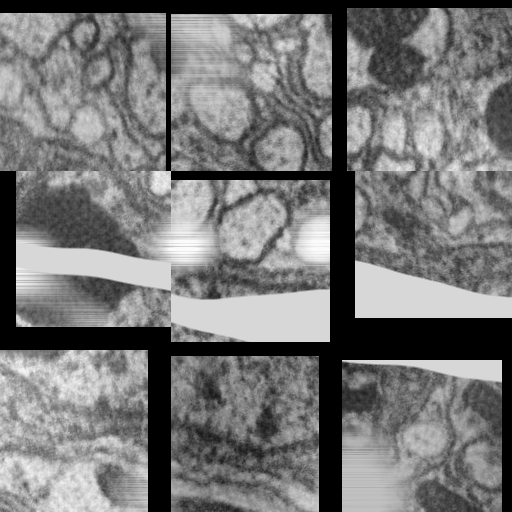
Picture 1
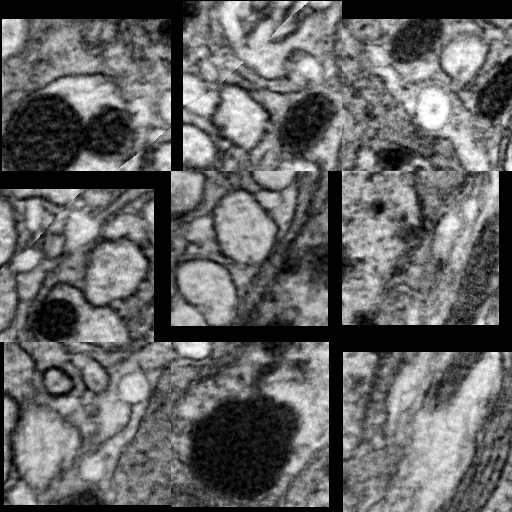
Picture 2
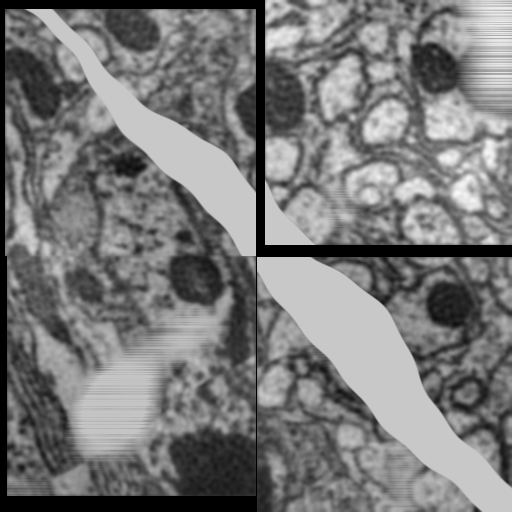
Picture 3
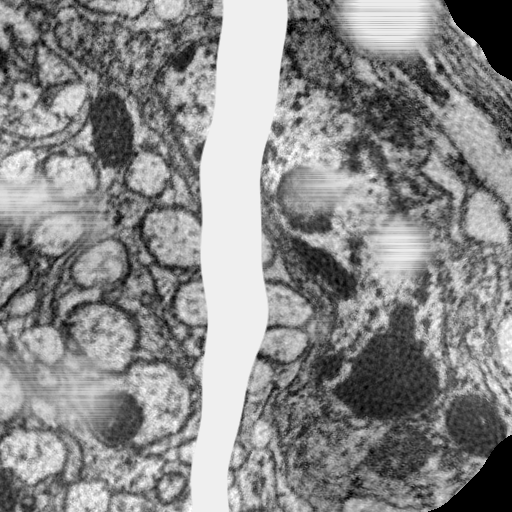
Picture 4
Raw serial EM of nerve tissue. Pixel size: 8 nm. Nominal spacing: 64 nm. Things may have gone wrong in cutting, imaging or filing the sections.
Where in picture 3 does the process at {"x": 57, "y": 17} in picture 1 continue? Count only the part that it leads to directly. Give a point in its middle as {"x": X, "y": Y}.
{"x": 447, "y": 491}

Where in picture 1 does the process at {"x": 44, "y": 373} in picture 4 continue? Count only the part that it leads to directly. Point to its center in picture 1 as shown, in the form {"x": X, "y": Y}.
{"x": 244, "y": 53}

